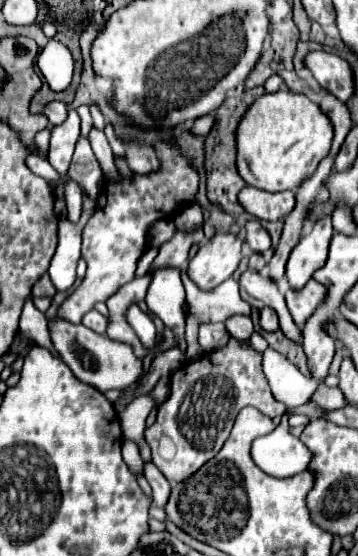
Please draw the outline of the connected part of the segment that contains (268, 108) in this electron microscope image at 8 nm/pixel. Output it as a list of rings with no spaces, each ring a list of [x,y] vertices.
[[[276,91],[258,97],[236,129],[236,169],[246,185],[264,191],[298,189],[328,155],[332,125],[320,107],[302,93]]]

